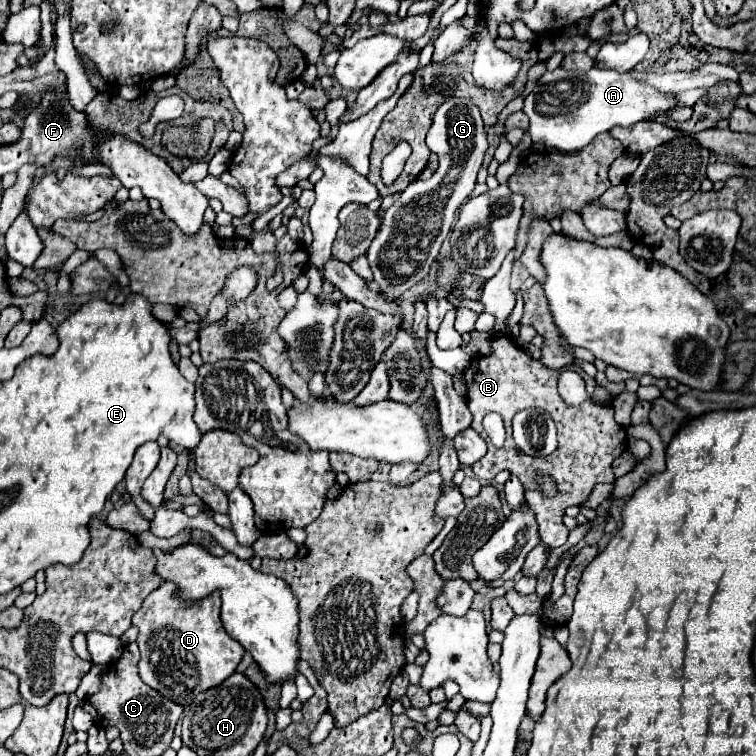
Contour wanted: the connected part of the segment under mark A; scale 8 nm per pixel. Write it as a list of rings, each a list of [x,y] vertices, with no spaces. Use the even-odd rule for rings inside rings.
[[[557,68],[553,72],[545,72],[537,80],[533,92],[525,98],[523,112],[531,120],[529,132],[531,132],[533,142],[541,142],[547,148],[555,148],[559,152],[573,152],[573,150],[585,148],[601,132],[609,132],[615,126],[629,128],[641,120],[653,120],[655,114],[669,114],[675,108],[677,108],[675,94],[661,92],[649,84],[643,84],[641,80],[637,80],[629,74],[619,74],[615,70],[599,70],[599,68],[581,72],[581,74],[573,74],[563,68]]]

